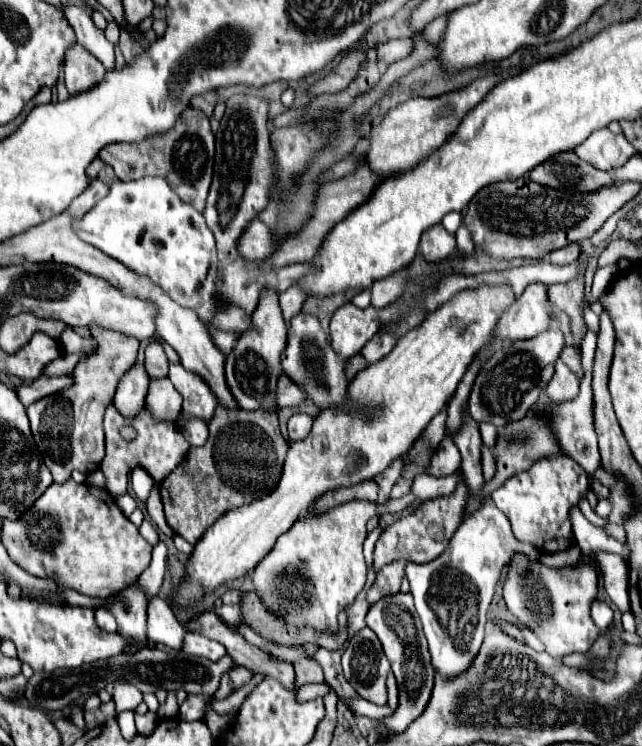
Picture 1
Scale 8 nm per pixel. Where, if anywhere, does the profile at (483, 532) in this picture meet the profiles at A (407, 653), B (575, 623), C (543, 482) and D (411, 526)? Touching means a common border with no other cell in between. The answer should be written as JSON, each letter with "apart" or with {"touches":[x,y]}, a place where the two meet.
{"A":{"touches":[423,633]},"B":{"touches":[512,561]},"C":{"touches":[511,528]},"D":{"touches":[438,555]}}

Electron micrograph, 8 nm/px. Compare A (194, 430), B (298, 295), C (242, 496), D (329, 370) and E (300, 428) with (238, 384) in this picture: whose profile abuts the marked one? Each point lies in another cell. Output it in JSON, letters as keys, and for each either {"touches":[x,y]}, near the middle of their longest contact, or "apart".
{"A":"apart","B":{"touches":[281,309]},"C":{"touches":[256,409]},"D":{"touches":[283,350]},"E":"apart"}

